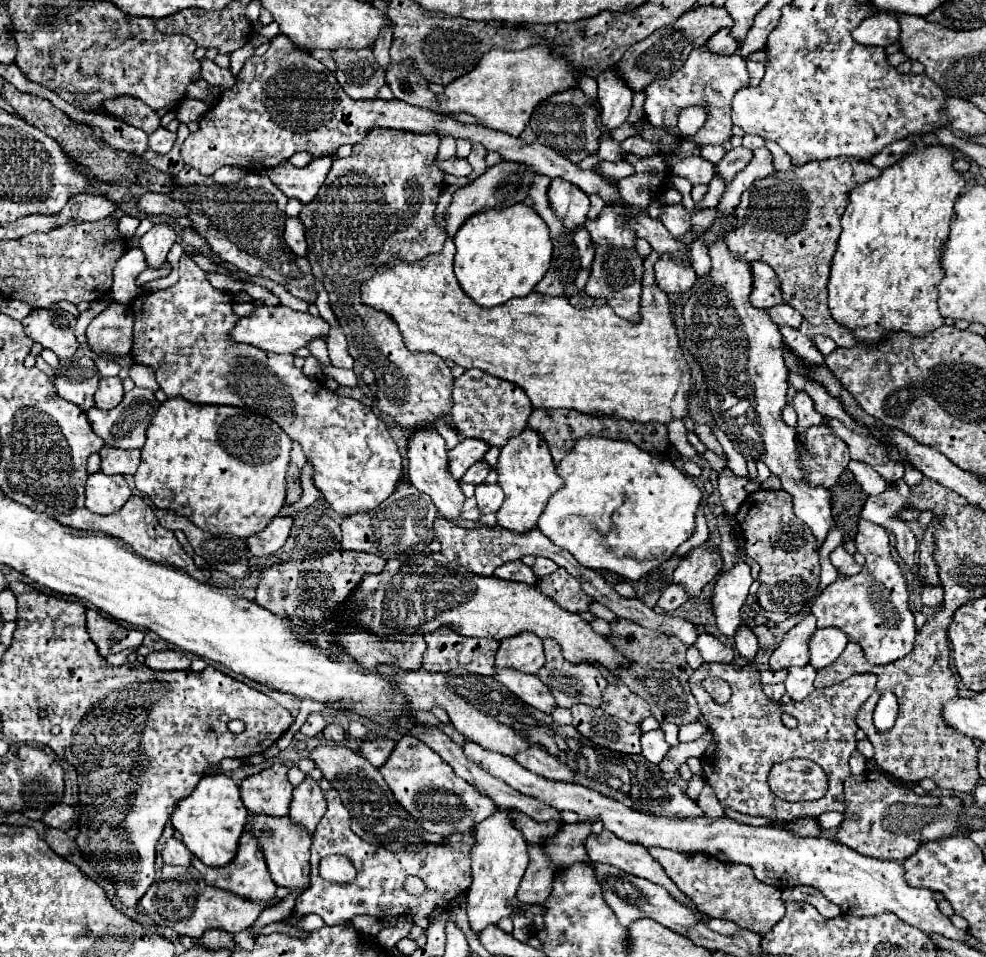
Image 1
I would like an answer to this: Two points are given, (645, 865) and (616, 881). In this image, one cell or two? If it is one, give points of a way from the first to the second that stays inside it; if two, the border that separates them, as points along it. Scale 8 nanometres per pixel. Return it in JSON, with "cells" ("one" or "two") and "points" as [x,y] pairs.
{"cells":"two","points":[[591,863],[604,863],[619,868],[622,872],[650,880],[650,882],[665,888],[674,900],[684,904]]}

